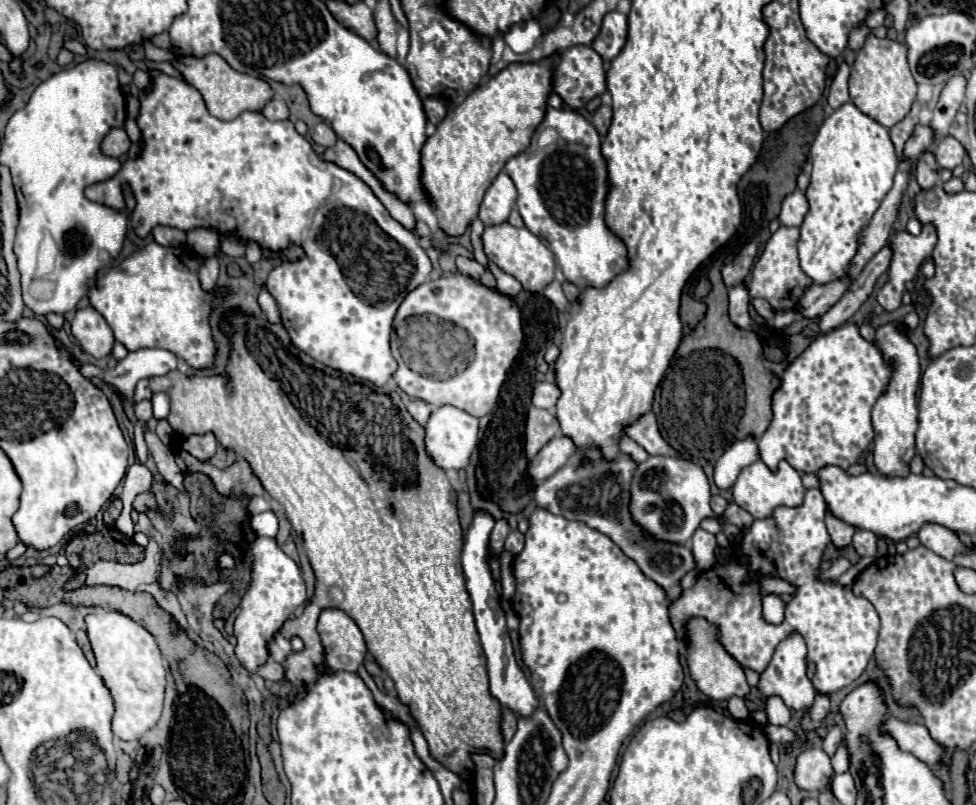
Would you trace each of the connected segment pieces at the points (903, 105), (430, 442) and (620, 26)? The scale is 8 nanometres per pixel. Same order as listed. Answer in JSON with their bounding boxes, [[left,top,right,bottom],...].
[[850,36,916,128],[424,406,478,470],[592,10,628,64]]

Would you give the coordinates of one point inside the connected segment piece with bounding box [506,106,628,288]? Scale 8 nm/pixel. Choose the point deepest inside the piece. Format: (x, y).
(561, 189)

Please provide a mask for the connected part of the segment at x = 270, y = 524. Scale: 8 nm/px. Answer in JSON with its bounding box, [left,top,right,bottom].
[252,512,278,538]

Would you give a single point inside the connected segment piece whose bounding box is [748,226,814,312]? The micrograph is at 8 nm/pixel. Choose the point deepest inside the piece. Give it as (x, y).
(776, 277)

